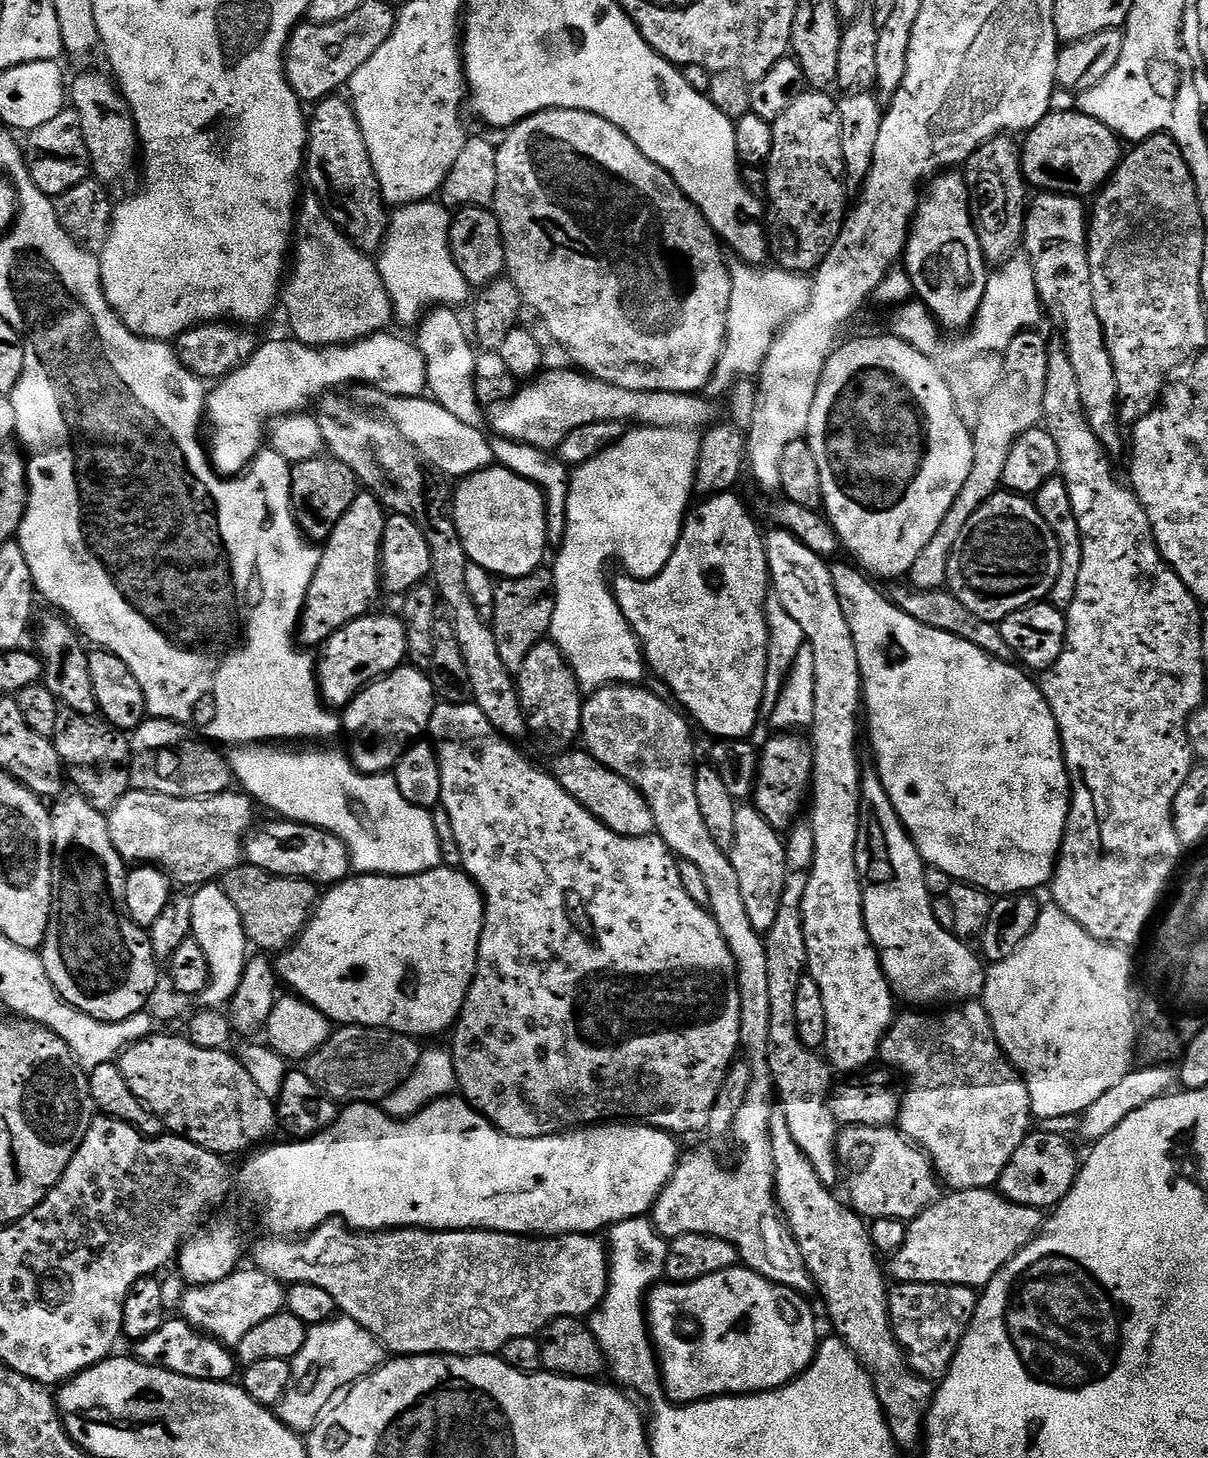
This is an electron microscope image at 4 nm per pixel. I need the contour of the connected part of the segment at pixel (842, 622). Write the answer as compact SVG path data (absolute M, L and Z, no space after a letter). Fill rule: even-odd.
M775 531L766 536L770 584L774 589L775 599L782 602L786 614L790 614L790 618L794 618L798 626L802 626L802 634L814 654L814 722L810 729L810 823L814 830L814 860L806 882L806 894L802 898L802 926L808 955L806 972L814 982L818 982L818 990L822 990L822 1006L826 1008L826 1059L837 1073L856 1072L859 1068L866 1067L872 1059L877 1059L880 1041L892 1027L894 1019L894 993L884 977L880 955L876 953L876 947L866 930L862 890L856 869L862 771L860 756L856 753L856 739L862 736L862 681L858 650L854 650L854 638L850 634L846 614L842 614L842 606L838 606L838 594L834 594L832 585L832 570L825 557L814 554L814 550L798 542L798 538L794 538L789 532Z

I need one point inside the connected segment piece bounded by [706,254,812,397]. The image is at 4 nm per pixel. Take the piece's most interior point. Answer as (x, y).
(762, 300)

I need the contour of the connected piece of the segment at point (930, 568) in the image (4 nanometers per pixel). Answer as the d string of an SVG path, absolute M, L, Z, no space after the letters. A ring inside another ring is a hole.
M1029 330L1018 334L1018 338L1014 338L1014 342L1010 342L1008 349L1002 353L1006 362L1006 374L1003 375L1001 384L985 400L980 401L978 426L970 429L974 446L974 466L970 466L970 475L966 478L962 490L958 490L954 506L946 510L942 526L934 530L934 538L930 538L922 554L914 558L910 584L917 592L944 588L947 585L950 554L954 550L954 542L958 542L958 534L962 534L962 526L966 526L966 522L974 518L977 510L991 496L1001 491L1006 458L1010 458L1010 450L1017 438L1043 421L1048 345L1049 341L1044 340L1040 330Z

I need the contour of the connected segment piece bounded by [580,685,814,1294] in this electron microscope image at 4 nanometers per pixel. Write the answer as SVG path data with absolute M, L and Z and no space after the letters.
M608 685L604 688L596 689L591 693L584 702L582 712L582 722L580 723L580 736L582 741L584 740L583 747L586 749L588 755L593 756L599 764L606 766L614 774L618 774L622 778L626 778L626 782L630 782L638 789L639 792L644 795L646 802L650 806L650 814L654 816L654 822L656 823L655 835L660 836L664 840L664 845L668 848L669 852L673 856L679 858L683 863L690 866L698 866L698 870L702 873L702 878L706 881L706 898L707 909L711 912L714 922L718 926L718 930L722 934L722 938L726 942L726 946L730 954L732 955L733 962L736 967L736 979L734 981L734 992L740 995L740 1001L738 1001L738 1007L740 1010L740 1043L742 1045L742 1052L746 1055L747 1063L752 1066L752 1085L750 1090L746 1094L746 1102L742 1102L742 1106L738 1110L738 1118L734 1118L734 1126L732 1127L731 1135L733 1137L740 1136L740 1169L737 1172L731 1172L728 1168L723 1168L720 1165L720 1160L711 1152L708 1148L696 1148L693 1152L685 1151L681 1155L680 1163L677 1164L674 1174L670 1178L670 1182L666 1182L666 1186L662 1190L662 1194L658 1194L658 1198L654 1202L652 1211L650 1213L650 1219L652 1225L660 1231L660 1235L665 1238L671 1238L674 1236L681 1236L682 1234L706 1234L707 1236L713 1236L714 1238L722 1238L726 1242L730 1242L736 1247L739 1259L742 1261L743 1267L753 1268L759 1276L764 1276L767 1280L773 1280L775 1284L781 1284L787 1288L793 1288L794 1291L801 1294L808 1294L813 1291L814 1285L812 1282L812 1275L808 1273L808 1267L806 1262L802 1258L802 1250L798 1250L798 1242L792 1236L792 1231L788 1228L788 1223L784 1221L783 1215L778 1211L778 1205L776 1202L776 1193L774 1191L776 1186L776 1167L774 1166L774 1158L772 1157L772 1139L770 1138L770 1118L774 1111L774 1085L772 1083L772 1071L768 1065L768 1038L770 1036L770 986L767 985L766 979L766 946L764 945L764 936L754 930L754 926L750 926L750 917L746 914L746 906L742 902L742 890L738 887L738 874L734 874L734 866L732 865L732 857L725 849L720 848L715 842L714 838L710 838L710 832L706 830L706 822L702 819L702 814L698 811L698 797L694 795L694 774L697 770L697 765L692 764L692 732L689 729L691 723L687 720L687 717L678 711L670 702L669 704L662 700L658 695L644 689L641 685Z

